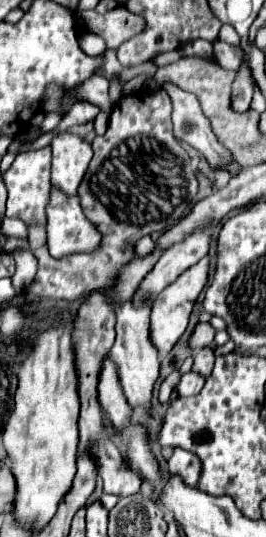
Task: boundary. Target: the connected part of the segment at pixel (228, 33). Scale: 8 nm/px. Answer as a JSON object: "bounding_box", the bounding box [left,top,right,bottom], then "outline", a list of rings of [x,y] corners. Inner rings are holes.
{"bounding_box":[219,24,240,46],"outline":[[[223,24],[219,31],[219,40],[233,46],[240,46],[240,36],[229,24]]]}

